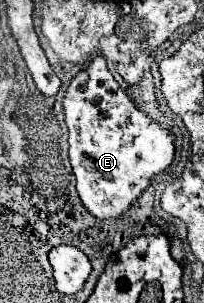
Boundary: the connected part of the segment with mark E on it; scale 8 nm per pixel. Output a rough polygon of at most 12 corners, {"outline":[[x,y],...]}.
{"outline":[[101,56],[63,110],[79,198],[119,218],[169,168],[173,132]]}

